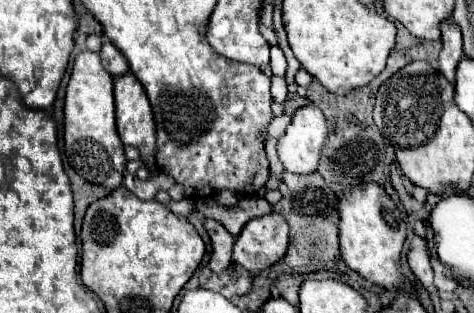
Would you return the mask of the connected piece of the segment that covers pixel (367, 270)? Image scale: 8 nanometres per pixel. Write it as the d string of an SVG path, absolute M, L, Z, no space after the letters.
M370 182L346 190L338 202L338 214L340 254L346 266L356 270L368 282L378 284L386 290L394 290L402 282L398 262L406 238L406 224L396 204L390 200L382 186Z

